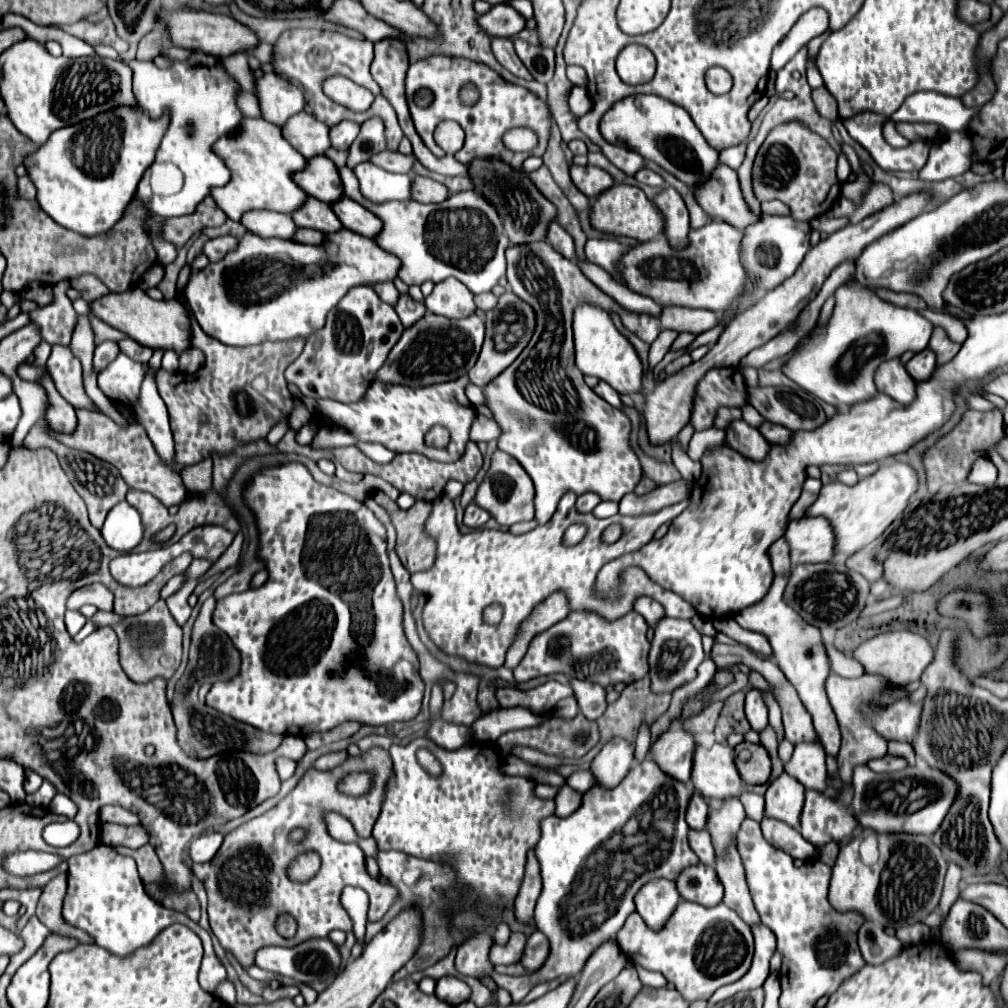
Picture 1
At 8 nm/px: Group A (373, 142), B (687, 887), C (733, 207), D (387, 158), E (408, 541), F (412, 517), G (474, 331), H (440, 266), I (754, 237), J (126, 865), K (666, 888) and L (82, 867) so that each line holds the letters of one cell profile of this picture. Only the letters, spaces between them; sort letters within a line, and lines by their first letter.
A
B
C
D
E F
G
H
I
J L
K

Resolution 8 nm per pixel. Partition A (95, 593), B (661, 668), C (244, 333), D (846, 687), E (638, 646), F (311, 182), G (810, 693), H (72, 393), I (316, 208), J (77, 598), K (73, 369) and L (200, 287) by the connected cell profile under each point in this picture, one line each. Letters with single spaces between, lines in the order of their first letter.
A J
B
C L
D
E
F
G
H K
I

